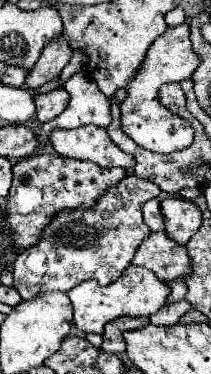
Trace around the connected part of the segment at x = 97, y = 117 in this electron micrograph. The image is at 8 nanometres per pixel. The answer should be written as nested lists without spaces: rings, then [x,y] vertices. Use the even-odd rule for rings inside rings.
[[[86,72],[74,74],[66,82],[64,88],[70,94],[68,108],[58,118],[46,122],[36,133],[40,147],[48,143],[50,132],[56,128],[70,130],[70,128],[80,128],[86,124],[108,128],[108,124],[112,122],[110,98],[100,92],[100,88],[96,86],[96,82],[92,80],[90,74],[86,74]]]

